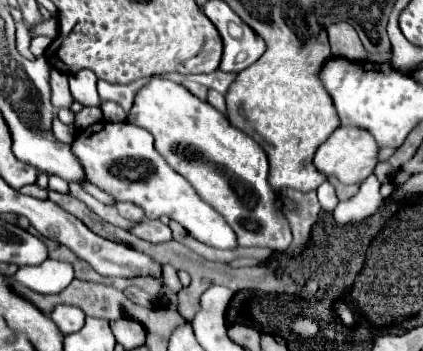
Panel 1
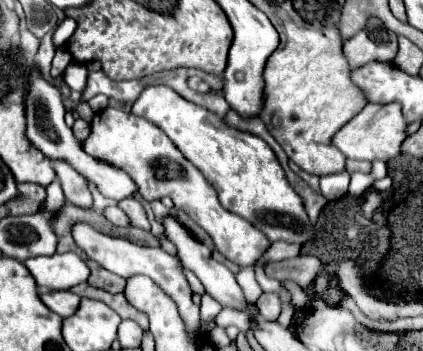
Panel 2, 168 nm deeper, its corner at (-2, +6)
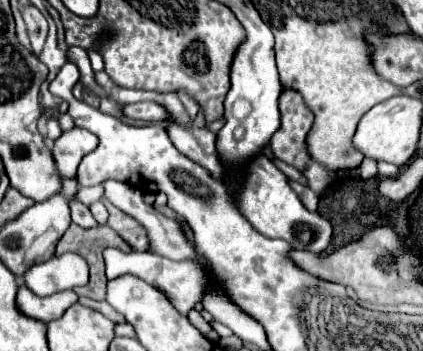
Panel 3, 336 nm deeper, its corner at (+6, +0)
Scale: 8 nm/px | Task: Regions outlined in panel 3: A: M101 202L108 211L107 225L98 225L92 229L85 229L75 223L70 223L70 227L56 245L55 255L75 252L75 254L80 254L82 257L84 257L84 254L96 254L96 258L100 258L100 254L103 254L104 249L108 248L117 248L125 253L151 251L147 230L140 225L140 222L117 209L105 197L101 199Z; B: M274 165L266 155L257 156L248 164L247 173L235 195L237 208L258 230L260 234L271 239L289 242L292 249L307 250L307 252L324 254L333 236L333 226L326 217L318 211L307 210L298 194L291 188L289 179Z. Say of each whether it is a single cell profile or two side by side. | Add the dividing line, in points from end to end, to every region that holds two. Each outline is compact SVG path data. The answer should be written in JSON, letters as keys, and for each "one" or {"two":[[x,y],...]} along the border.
{"A":{"two":[[107,225],[121,237],[133,250]]},"B":"one"}

